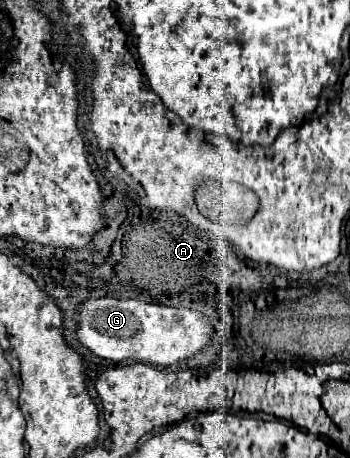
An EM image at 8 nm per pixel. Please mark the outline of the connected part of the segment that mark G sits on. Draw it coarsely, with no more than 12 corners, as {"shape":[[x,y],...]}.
{"shape":[[89,299],[79,341],[115,363],[169,367],[215,335],[195,309]]}

